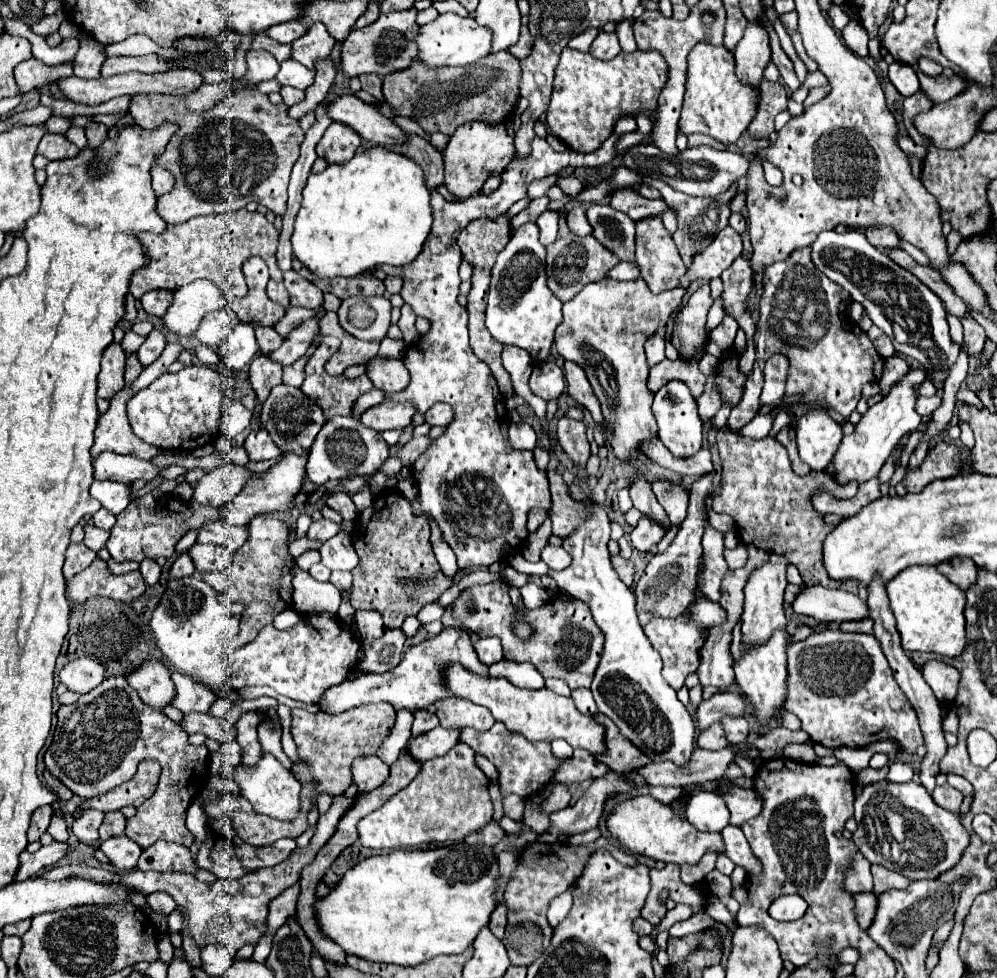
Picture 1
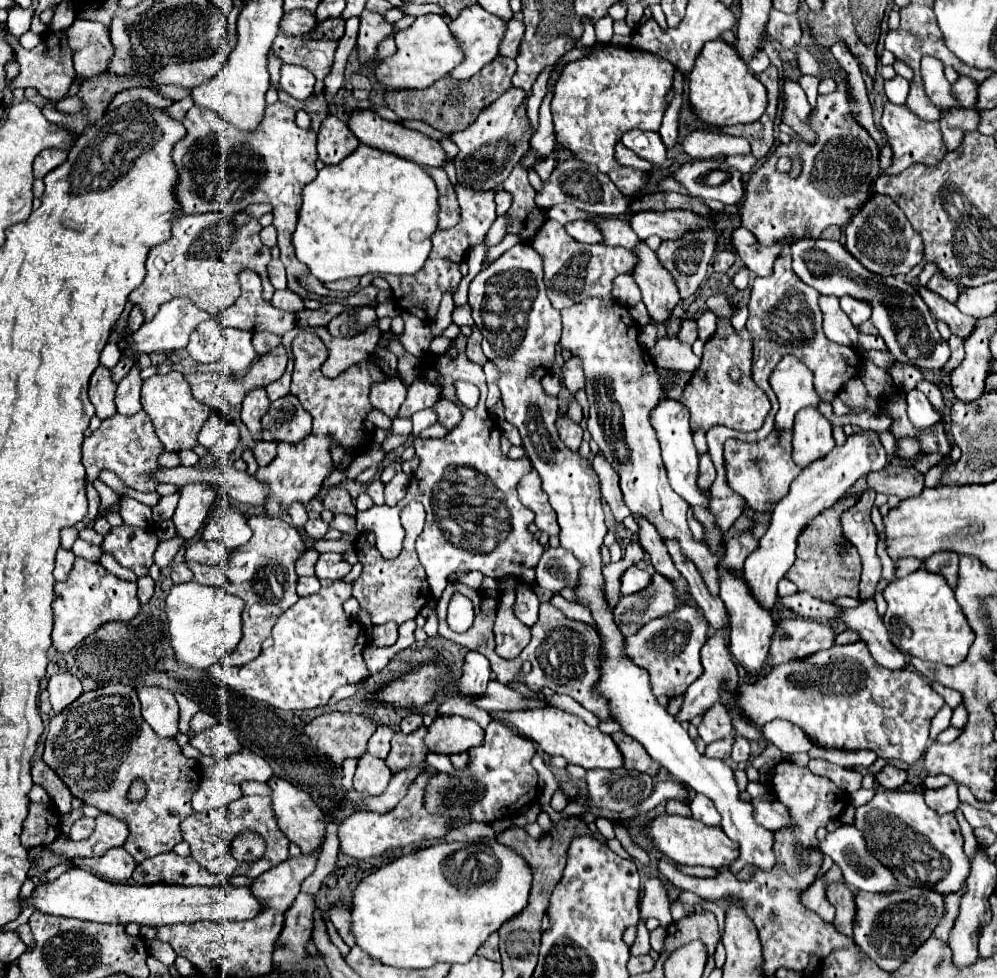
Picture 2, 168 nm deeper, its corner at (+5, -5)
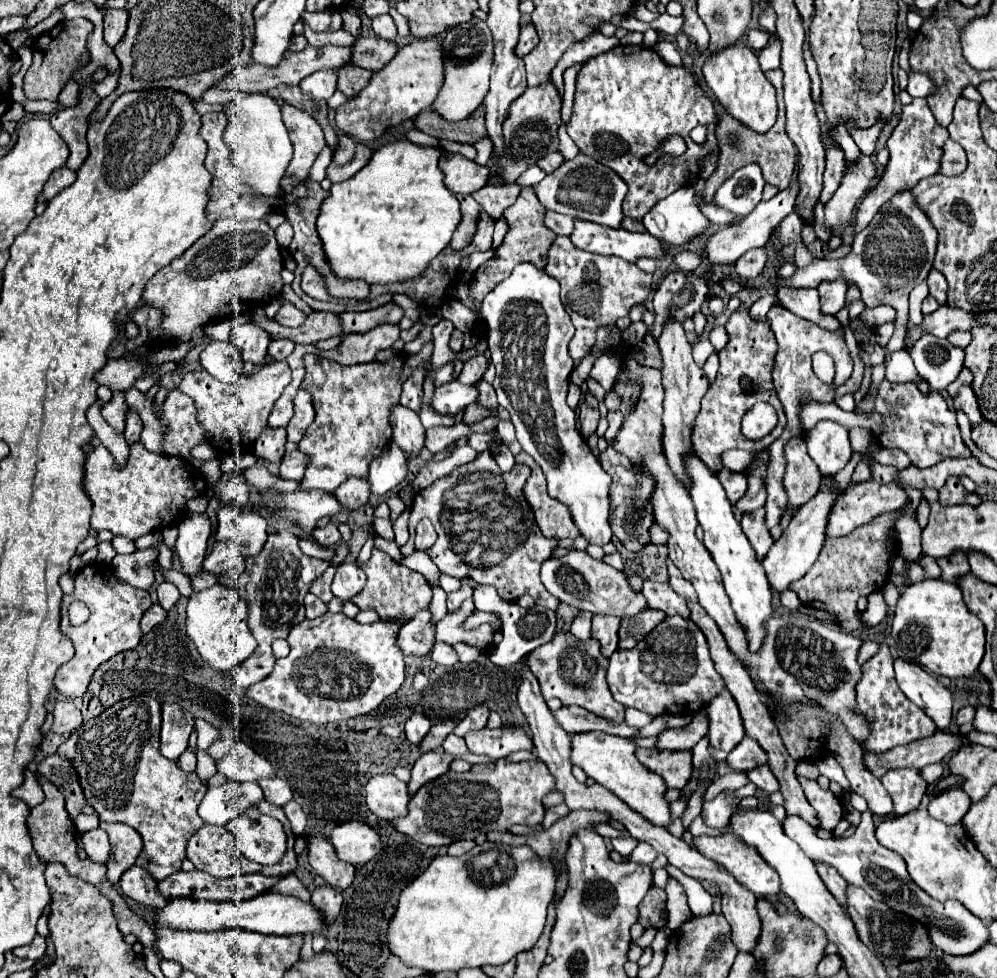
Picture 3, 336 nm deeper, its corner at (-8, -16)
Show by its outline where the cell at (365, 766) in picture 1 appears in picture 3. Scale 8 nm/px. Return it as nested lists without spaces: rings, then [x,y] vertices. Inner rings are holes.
[[[393,774],[373,776],[367,782],[365,790],[367,790],[367,806],[377,818],[391,822],[407,814],[407,802],[409,802],[407,786]]]

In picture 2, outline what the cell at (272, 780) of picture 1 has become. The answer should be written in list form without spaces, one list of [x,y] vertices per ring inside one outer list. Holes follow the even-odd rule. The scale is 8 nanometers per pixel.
[[[272,777],[272,781],[268,781],[268,785],[272,787],[272,805],[276,811],[280,831],[292,843],[296,843],[304,855],[318,851],[326,839],[326,821],[324,821],[326,815],[322,813],[322,809],[312,801],[312,797],[308,793],[304,793],[302,789],[294,787],[294,785],[288,785],[288,781],[278,781],[278,777]]]

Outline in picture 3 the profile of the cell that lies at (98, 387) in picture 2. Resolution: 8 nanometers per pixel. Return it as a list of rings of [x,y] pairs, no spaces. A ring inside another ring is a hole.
[[[95,400],[93,406],[87,410],[87,420],[93,426],[97,438],[101,440],[101,444],[109,448],[109,452],[113,454],[117,464],[125,464],[127,458],[129,458],[129,444],[127,444],[127,440],[121,432],[117,432],[109,422],[103,420],[101,408],[103,408],[103,402]]]

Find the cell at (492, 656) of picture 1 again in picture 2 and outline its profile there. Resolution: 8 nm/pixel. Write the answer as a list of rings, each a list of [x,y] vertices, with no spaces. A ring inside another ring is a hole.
[[[468,651],[464,673],[462,673],[460,685],[458,685],[460,691],[464,693],[464,697],[466,699],[482,697],[486,691],[488,679],[490,679],[490,661],[478,651]]]

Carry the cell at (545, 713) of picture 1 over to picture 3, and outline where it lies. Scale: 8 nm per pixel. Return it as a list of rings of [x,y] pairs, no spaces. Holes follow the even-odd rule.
[[[581,732],[571,736],[571,764],[579,766],[589,778],[593,778],[597,784],[609,788],[615,796],[619,796],[629,808],[639,812],[643,818],[653,822],[655,826],[665,826],[669,822],[669,802],[663,800],[665,794],[665,782],[661,776],[647,770],[643,764],[635,758],[637,746],[655,746],[657,736],[641,738],[641,740],[629,740],[611,736],[605,732]]]

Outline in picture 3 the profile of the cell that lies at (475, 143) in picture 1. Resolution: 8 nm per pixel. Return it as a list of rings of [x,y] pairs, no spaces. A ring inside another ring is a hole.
[[[543,84],[535,88],[527,88],[515,102],[509,106],[509,116],[503,124],[503,140],[505,140],[505,154],[495,156],[491,154],[491,166],[489,166],[489,186],[503,186],[513,184],[527,168],[535,166],[541,156],[547,156],[549,152],[557,152],[559,138],[557,128],[561,122],[561,98],[555,86]]]

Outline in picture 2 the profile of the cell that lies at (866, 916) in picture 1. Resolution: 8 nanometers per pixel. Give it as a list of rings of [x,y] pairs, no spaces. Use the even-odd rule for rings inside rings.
[[[828,883],[826,885],[826,899],[834,905],[836,917],[834,925],[838,933],[844,933],[846,937],[852,937],[852,923],[854,923],[854,901],[852,901],[852,891],[848,889],[846,883]]]

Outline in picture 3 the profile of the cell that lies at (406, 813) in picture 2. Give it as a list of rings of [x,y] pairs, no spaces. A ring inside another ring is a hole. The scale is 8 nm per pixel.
[[[359,820],[337,826],[331,832],[329,840],[333,842],[339,858],[343,862],[349,862],[355,866],[367,864],[383,848],[381,834],[377,830],[373,830],[369,824],[359,822]]]

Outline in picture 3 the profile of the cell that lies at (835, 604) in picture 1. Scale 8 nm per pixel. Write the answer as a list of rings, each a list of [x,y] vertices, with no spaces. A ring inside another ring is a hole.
[[[895,658],[895,678],[901,692],[933,718],[939,730],[951,724],[951,692],[919,664]]]

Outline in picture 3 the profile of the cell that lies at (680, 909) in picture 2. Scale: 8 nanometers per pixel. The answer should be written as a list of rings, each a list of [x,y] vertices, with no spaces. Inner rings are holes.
[[[675,878],[669,880],[665,892],[667,892],[667,912],[669,912],[669,922],[667,922],[667,926],[669,926],[671,930],[677,930],[677,928],[681,928],[687,920],[693,918],[693,912],[691,912],[689,904],[687,904],[687,894],[685,894],[683,886],[681,886]]]

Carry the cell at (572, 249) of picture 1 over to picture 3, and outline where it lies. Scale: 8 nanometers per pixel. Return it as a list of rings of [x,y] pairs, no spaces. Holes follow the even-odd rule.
[[[557,236],[549,248],[549,262],[545,272],[559,280],[561,284],[561,302],[571,316],[575,326],[575,336],[569,344],[569,354],[573,360],[583,360],[589,354],[589,348],[595,344],[595,330],[605,324],[615,324],[619,318],[629,314],[629,308],[645,302],[651,294],[653,274],[639,270],[635,264],[629,264],[617,256],[601,256],[579,250],[567,236]],[[591,286],[591,292],[589,288]],[[585,290],[591,296],[585,296]],[[593,298],[593,300],[589,300]],[[589,314],[589,316],[587,316]]]

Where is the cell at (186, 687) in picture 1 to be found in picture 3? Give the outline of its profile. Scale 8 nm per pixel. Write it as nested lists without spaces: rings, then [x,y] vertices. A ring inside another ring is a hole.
[[[201,718],[195,720],[195,732],[197,732],[197,748],[199,750],[207,750],[215,740],[221,738],[219,730]]]

